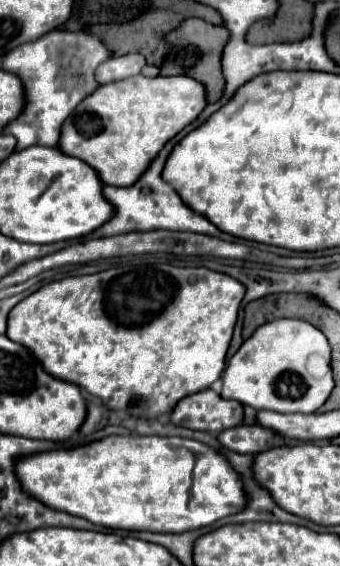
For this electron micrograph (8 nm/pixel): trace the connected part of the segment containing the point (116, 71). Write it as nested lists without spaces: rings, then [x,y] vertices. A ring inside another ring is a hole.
[[[140,53],[134,55],[122,55],[122,57],[110,57],[96,69],[96,81],[98,83],[112,83],[120,81],[132,75],[138,75],[144,67],[144,57]]]

